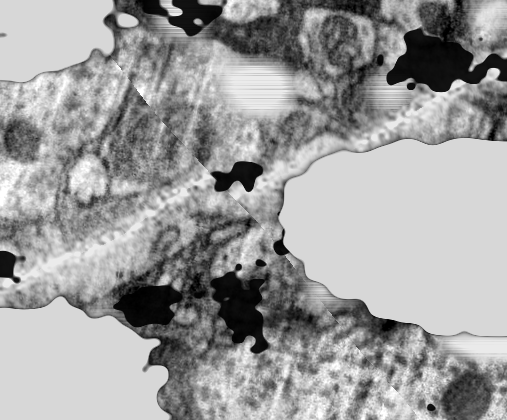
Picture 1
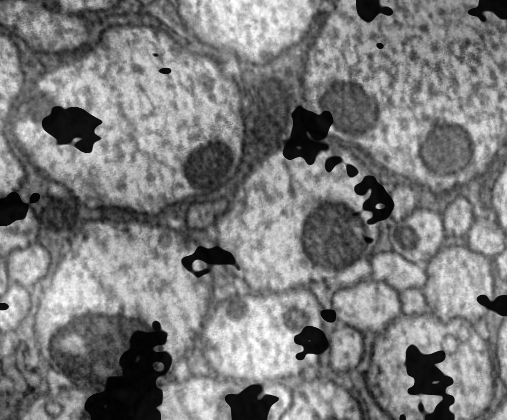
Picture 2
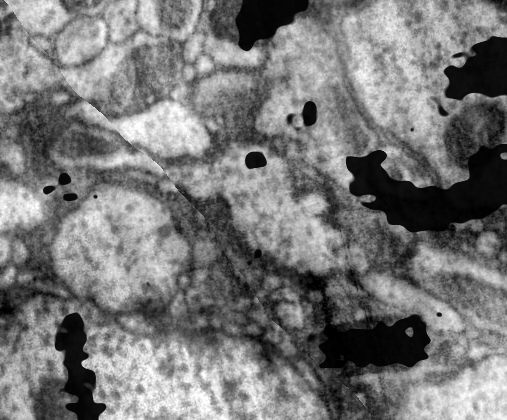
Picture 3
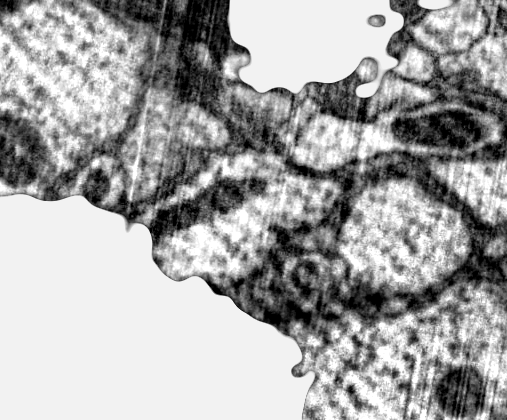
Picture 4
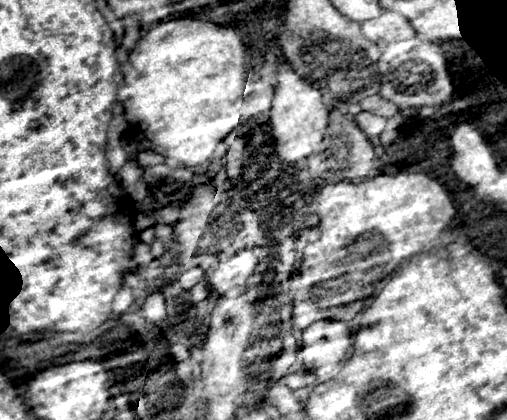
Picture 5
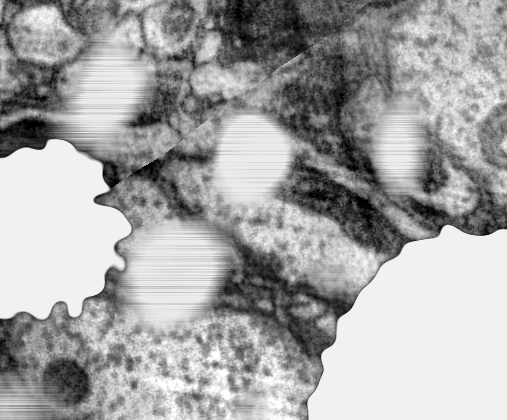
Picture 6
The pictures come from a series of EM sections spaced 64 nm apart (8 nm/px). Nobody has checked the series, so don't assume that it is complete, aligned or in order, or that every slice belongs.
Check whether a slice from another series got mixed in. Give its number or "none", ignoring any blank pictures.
2

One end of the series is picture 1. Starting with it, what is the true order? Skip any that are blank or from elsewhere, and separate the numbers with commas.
1, 5, 3, 4, 6

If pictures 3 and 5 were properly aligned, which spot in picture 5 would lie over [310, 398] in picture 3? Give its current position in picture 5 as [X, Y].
[98, 316]

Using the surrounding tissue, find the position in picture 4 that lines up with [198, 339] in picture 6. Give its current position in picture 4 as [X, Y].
[325, 351]

